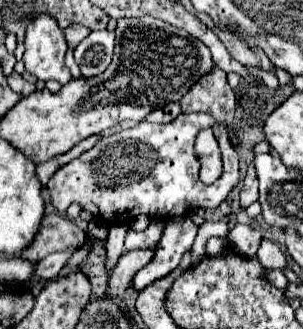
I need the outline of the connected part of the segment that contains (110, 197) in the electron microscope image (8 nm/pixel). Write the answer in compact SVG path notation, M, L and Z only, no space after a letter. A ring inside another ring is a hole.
M180 113L174 121L164 123L164 125L140 121L138 125L134 125L130 129L122 129L108 137L102 137L90 151L84 151L80 157L66 163L52 175L52 179L46 185L50 191L50 197L52 197L52 205L56 207L56 211L60 215L64 215L72 203L78 203L84 211L90 211L102 223L130 221L142 213L148 217L154 217L154 219L164 219L164 217L172 219L172 217L186 215L186 213L190 215L196 209L208 209L208 207L220 205L226 199L226 195L232 191L232 187L238 183L238 177L240 177L238 153L230 145L226 125L214 125L214 137L224 155L224 173L220 175L220 179L216 183L204 185L198 179L200 163L194 155L194 139L200 133L204 123L214 123L214 121L210 121L210 115L206 115L206 113ZM96 189L162 189L162 191L96 191Z

